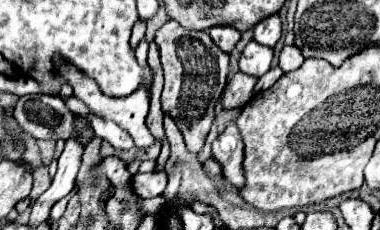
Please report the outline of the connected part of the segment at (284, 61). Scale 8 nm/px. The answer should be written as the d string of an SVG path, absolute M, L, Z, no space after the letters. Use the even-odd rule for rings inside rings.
M295 44L291 46L285 46L281 56L279 56L279 68L283 72L289 72L289 70L295 70L297 66L301 66L305 62L305 58L301 56L301 50L297 50Z

